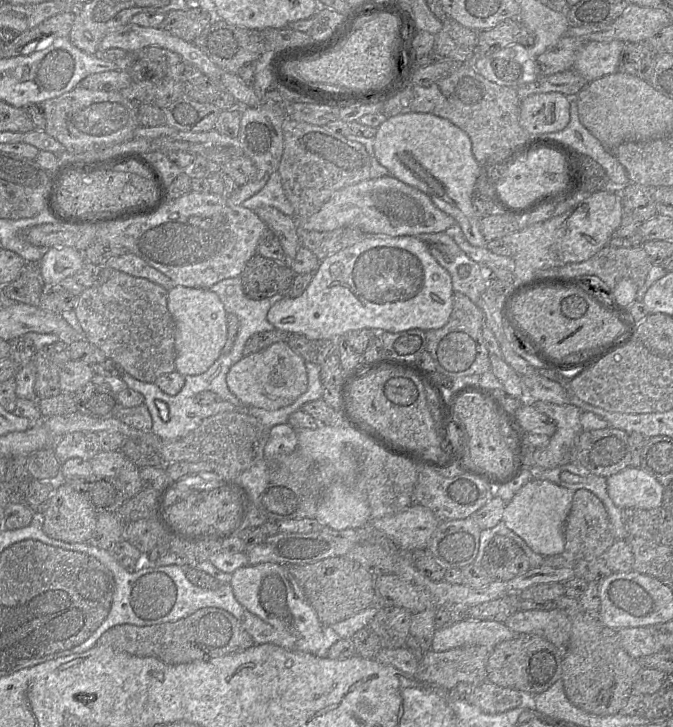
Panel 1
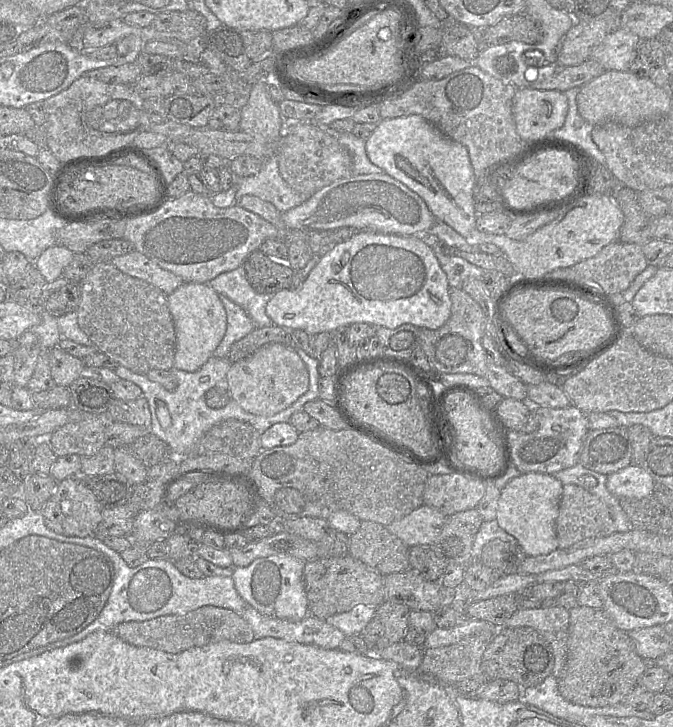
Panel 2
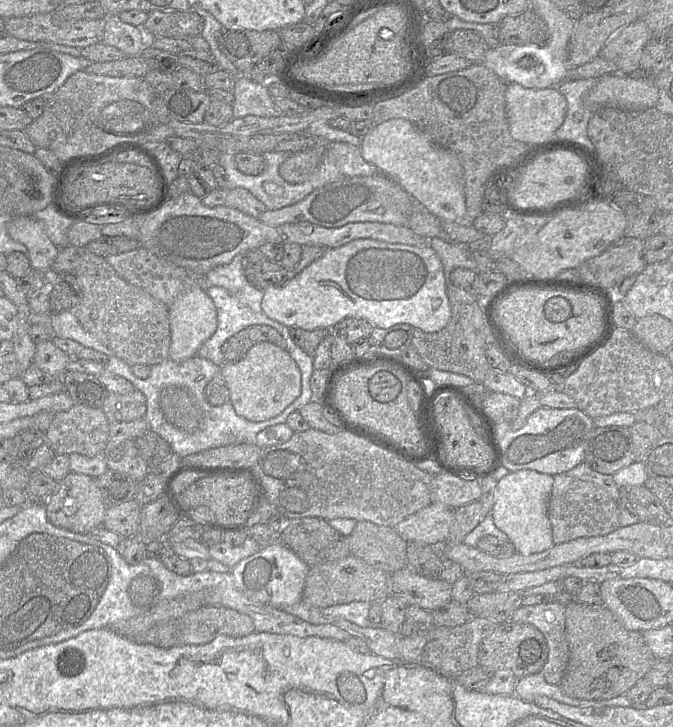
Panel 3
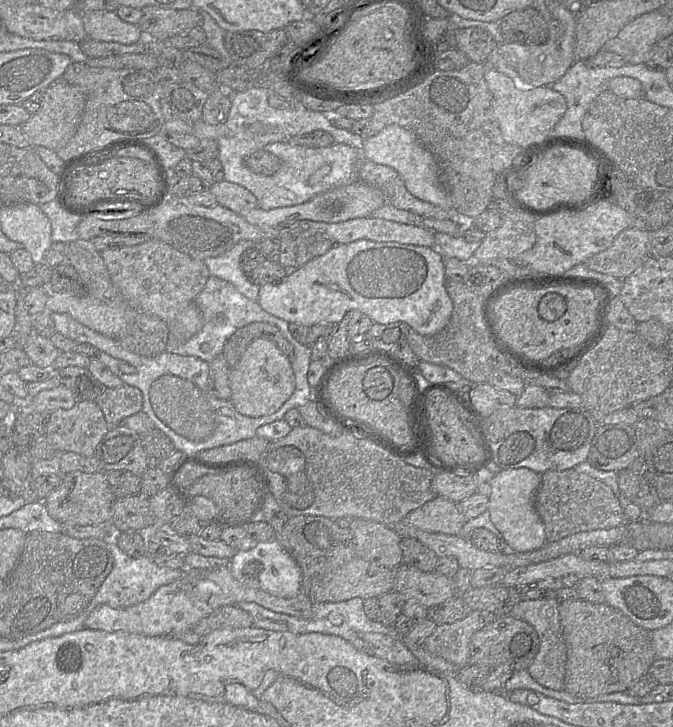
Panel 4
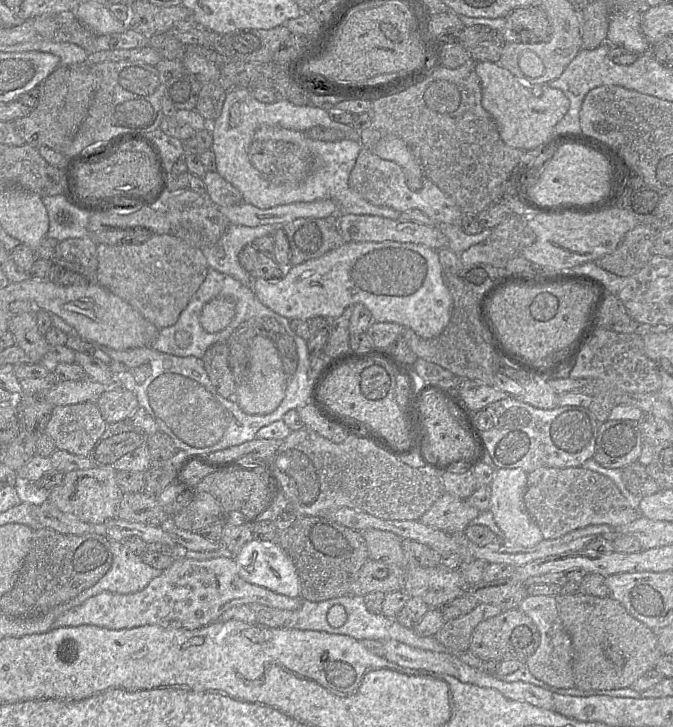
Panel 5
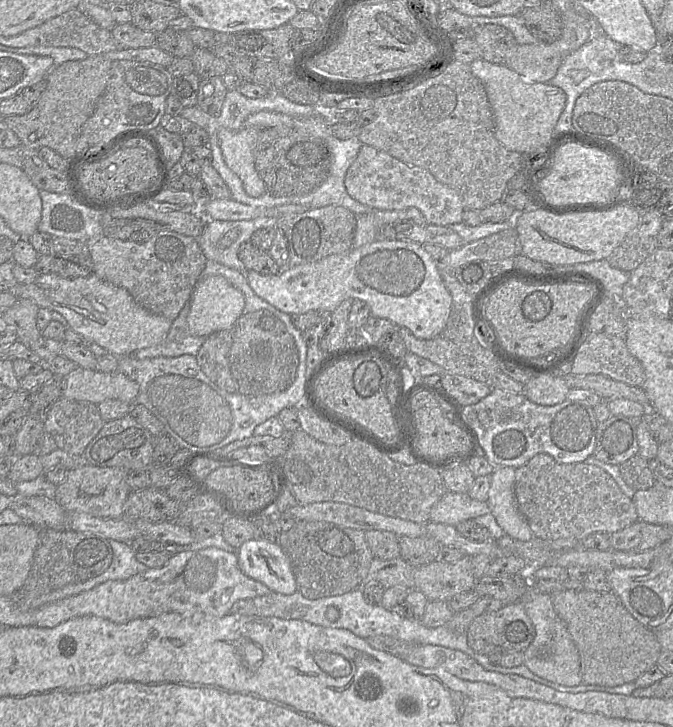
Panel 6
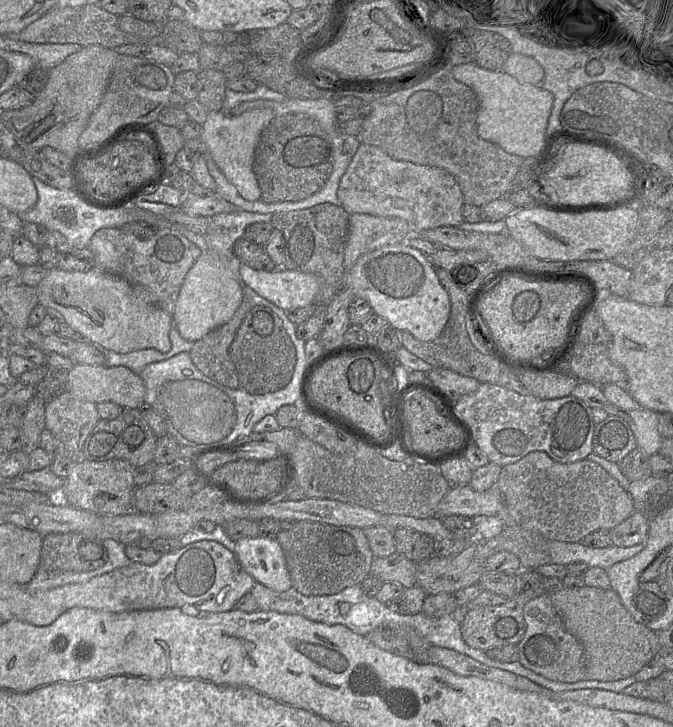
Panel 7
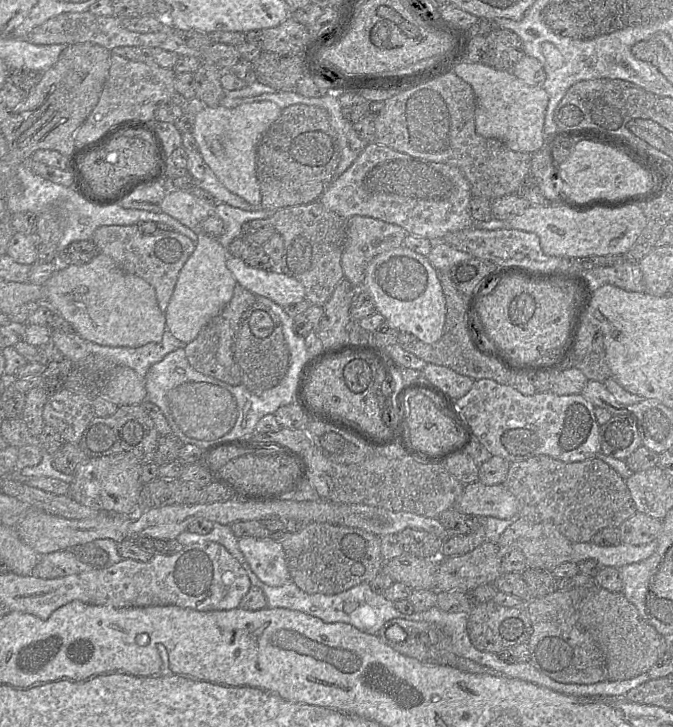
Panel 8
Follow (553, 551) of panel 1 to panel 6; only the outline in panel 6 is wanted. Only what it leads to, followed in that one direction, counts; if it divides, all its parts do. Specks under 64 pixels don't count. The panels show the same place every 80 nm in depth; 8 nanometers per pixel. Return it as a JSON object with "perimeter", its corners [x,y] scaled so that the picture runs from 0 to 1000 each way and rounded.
{"perimeter":[[[736,644],[724,692],[752,736],[774,744],[785,744],[793,739],[770,697],[765,682],[765,644]]]}

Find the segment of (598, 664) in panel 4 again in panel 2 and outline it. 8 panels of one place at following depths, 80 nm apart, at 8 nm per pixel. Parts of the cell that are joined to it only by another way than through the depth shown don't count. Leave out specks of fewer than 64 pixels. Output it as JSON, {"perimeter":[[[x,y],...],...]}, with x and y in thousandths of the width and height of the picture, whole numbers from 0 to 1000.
{"perimeter":[[[859,832],[845,839],[842,908],[826,933],[829,952],[841,964],[868,972],[924,967],[963,915],[945,898],[935,872],[917,864],[895,836]]]}

